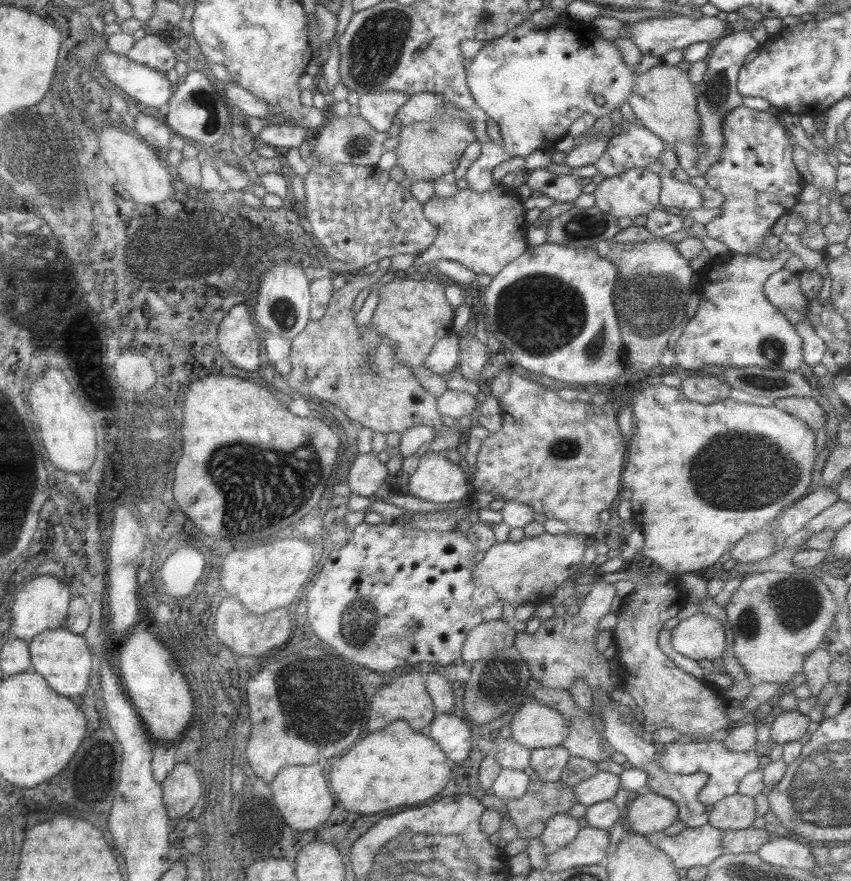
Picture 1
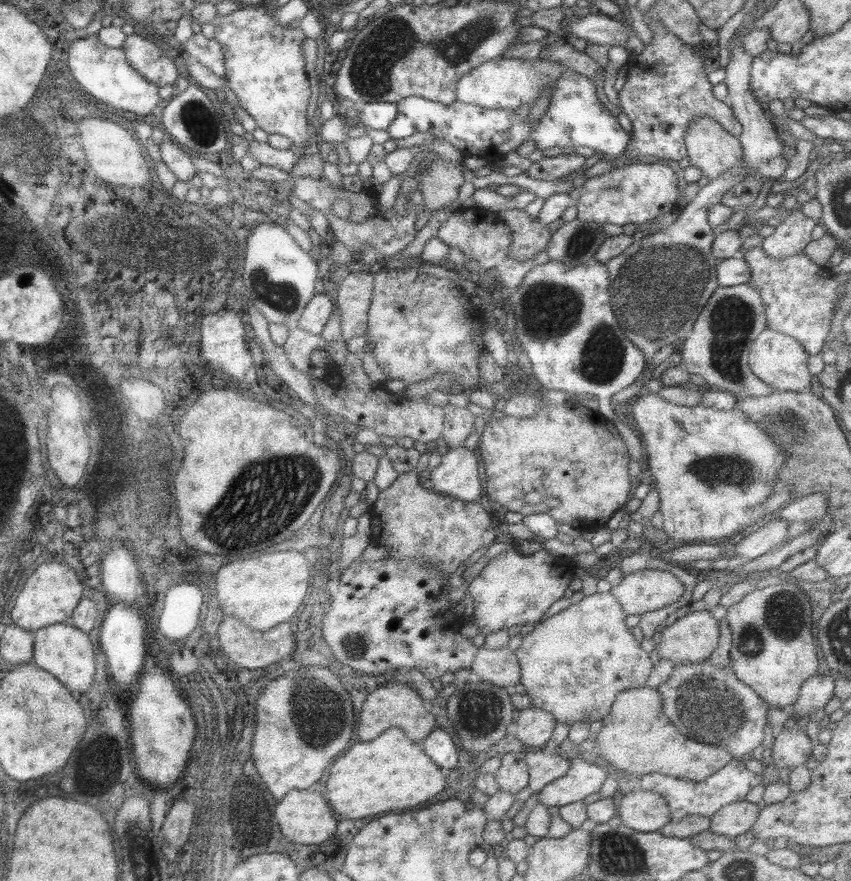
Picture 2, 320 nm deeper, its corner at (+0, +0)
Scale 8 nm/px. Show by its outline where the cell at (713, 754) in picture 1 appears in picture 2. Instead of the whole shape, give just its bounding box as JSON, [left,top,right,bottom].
[636,759,764,822]

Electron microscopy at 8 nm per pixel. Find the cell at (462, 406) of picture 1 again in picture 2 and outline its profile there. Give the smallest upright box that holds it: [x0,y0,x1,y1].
[440,404,474,449]

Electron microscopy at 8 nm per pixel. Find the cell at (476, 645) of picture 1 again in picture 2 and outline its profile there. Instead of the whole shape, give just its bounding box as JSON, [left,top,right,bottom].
[470,647,520,689]

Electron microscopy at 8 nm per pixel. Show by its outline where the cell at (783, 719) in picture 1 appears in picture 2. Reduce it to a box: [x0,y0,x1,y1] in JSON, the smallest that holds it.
[770,727,812,769]

